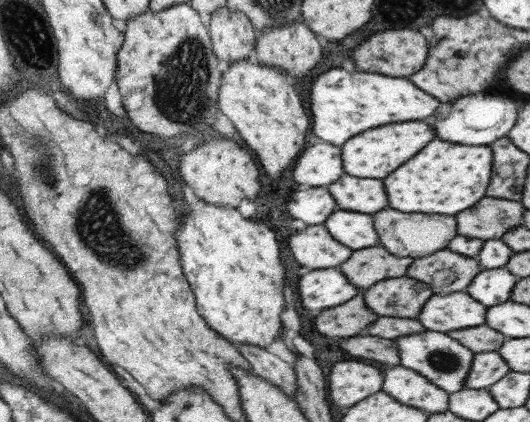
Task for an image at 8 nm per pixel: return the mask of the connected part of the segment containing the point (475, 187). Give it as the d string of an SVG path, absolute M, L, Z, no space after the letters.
M430 140L426 148L418 150L414 158L398 166L384 180L384 194L388 206L400 212L422 214L456 214L470 208L484 196L484 188L490 180L490 148L488 146L458 146L442 140Z

